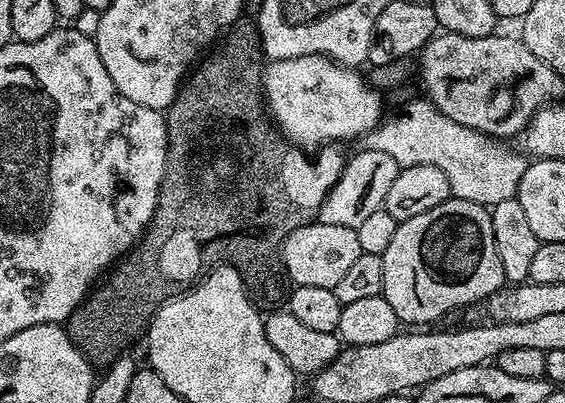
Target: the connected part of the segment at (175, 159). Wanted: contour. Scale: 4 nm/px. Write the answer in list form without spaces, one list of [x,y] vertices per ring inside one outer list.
[[[241,19],[237,21],[235,25],[231,26],[223,34],[219,44],[195,66],[194,72],[180,86],[180,92],[177,93],[176,98],[168,106],[166,110],[166,124],[168,127],[168,154],[166,155],[166,163],[164,164],[164,178],[160,184],[160,193],[156,197],[156,210],[148,221],[148,228],[140,240],[132,246],[130,252],[121,257],[115,268],[103,278],[103,281],[105,280],[104,285],[103,281],[97,284],[89,292],[88,296],[81,301],[80,306],[72,312],[72,316],[66,325],[68,335],[71,337],[73,343],[83,351],[84,356],[89,361],[100,367],[107,367],[113,361],[117,361],[120,357],[125,356],[131,350],[128,348],[131,347],[132,341],[138,340],[139,337],[141,340],[147,334],[152,316],[160,310],[161,305],[165,301],[191,290],[194,282],[201,274],[205,271],[215,269],[218,265],[229,265],[239,271],[240,278],[244,280],[244,287],[248,290],[248,295],[252,298],[253,302],[260,303],[263,297],[281,296],[280,298],[283,298],[286,293],[286,288],[284,289],[286,281],[282,276],[281,270],[278,268],[278,254],[281,252],[284,241],[289,234],[289,230],[287,228],[284,229],[284,221],[288,224],[288,227],[292,227],[295,225],[306,225],[317,220],[320,204],[324,202],[326,195],[334,187],[334,183],[338,183],[340,173],[344,170],[346,153],[340,150],[343,148],[339,144],[325,143],[315,150],[316,157],[307,157],[304,154],[307,152],[301,146],[289,141],[270,120],[269,114],[266,112],[265,96],[262,92],[262,46],[260,43],[260,31],[255,20],[247,21],[247,19]]]

